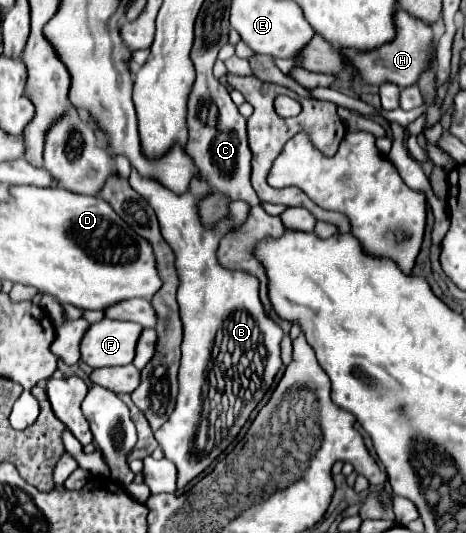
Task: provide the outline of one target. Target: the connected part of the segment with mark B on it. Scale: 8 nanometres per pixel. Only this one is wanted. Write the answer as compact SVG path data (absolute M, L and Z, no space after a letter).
M137 170L131 172L129 184L135 192L143 194L155 210L161 234L175 254L179 276L177 302L183 322L179 394L175 410L155 432L155 440L163 448L165 458L177 466L177 490L183 490L229 448L271 388L283 366L283 330L263 310L259 300L259 280L251 278L251 274L223 270L223 266L215 262L215 250L221 236L247 220L251 208L247 208L245 202L231 202L231 216L207 230L201 226L197 204L211 192L209 184L195 180L187 194L173 194L151 178L139 178Z

